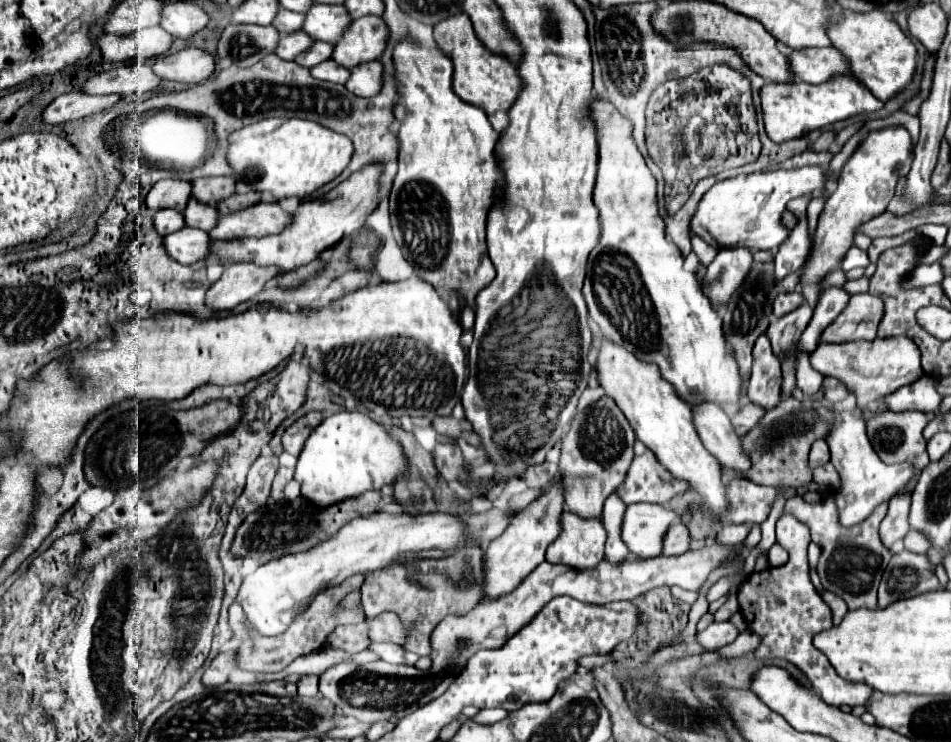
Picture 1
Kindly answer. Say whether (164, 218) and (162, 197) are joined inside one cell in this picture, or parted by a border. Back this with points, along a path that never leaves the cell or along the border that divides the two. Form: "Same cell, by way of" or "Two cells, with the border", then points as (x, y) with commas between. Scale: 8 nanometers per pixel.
Two cells, with the border (150, 213), (158, 211), (159, 209), (168, 208), (176, 209), (177, 211), (182, 212)

